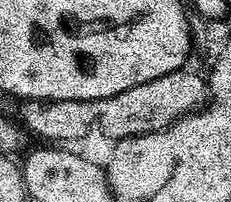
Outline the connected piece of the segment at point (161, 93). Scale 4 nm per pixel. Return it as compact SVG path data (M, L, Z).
M190 68L171 71L151 82L132 86L120 94L102 99L30 100L19 106L21 125L32 133L57 144L60 140L85 137L89 134L106 136L115 141L144 133L160 132L175 120L203 107L208 100L207 79Z

